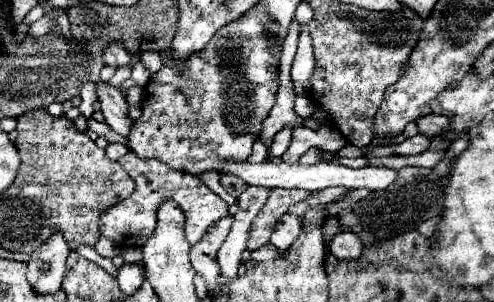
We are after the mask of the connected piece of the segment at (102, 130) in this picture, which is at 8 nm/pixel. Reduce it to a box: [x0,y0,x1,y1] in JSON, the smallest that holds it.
[87,118,128,147]

